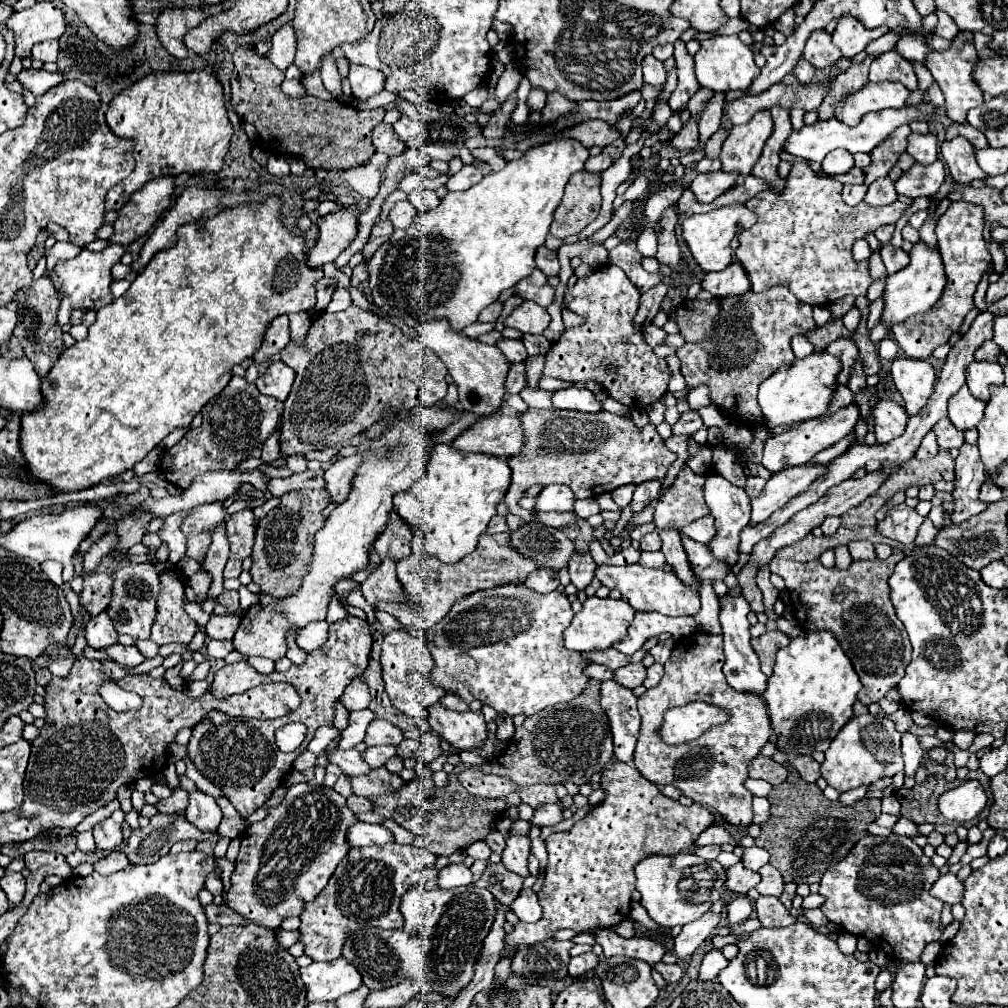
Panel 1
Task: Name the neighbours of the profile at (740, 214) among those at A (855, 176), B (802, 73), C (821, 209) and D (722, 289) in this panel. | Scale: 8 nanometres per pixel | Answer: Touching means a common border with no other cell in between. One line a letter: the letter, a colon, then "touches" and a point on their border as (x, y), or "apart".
A: apart
B: apart
C: touches (755, 219)
D: touches (720, 269)

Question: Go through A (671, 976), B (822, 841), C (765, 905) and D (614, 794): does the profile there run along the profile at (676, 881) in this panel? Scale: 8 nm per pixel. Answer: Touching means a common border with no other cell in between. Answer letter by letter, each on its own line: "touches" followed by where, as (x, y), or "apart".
A: apart
B: apart
C: apart
D: touches (646, 857)

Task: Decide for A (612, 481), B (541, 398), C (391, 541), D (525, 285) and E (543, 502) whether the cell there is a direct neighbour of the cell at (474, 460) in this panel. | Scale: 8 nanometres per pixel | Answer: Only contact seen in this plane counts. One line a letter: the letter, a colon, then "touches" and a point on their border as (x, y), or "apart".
A: touches (510, 478)
B: apart
C: touches (403, 519)
D: apart
E: apart

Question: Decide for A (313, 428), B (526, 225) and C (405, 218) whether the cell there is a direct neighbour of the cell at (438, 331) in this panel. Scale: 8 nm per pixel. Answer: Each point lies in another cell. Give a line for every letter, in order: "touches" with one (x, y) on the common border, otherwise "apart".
A: touches (435, 355)
B: touches (439, 317)
C: apart

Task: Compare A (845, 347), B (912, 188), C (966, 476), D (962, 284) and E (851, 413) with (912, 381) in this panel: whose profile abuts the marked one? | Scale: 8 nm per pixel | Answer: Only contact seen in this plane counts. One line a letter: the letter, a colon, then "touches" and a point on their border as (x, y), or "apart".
A: apart
B: apart
C: apart
D: touches (917, 359)
E: apart

